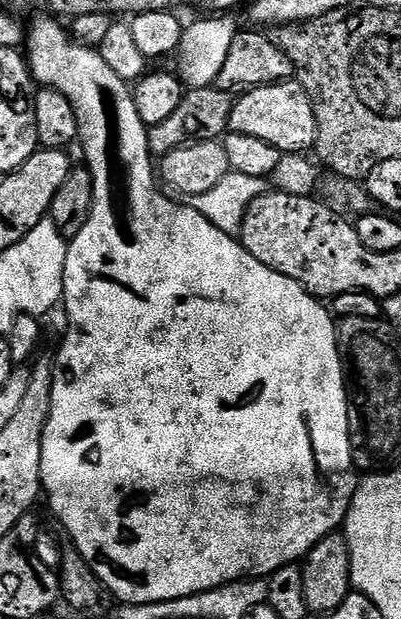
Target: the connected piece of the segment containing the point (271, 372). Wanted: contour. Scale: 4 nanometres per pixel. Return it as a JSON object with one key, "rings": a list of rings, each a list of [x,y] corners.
{"rings":[[[52,17],[37,19],[33,24],[28,24],[27,38],[23,44],[27,52],[29,72],[34,80],[41,87],[50,87],[61,91],[67,101],[71,101],[71,109],[75,109],[75,121],[79,121],[79,147],[85,150],[84,166],[88,167],[93,178],[93,208],[91,217],[87,217],[87,225],[71,240],[68,240],[69,252],[65,262],[65,294],[63,296],[63,308],[69,314],[69,332],[57,351],[55,366],[53,368],[53,388],[51,389],[51,413],[47,417],[47,425],[43,433],[43,445],[41,446],[41,481],[44,494],[49,495],[49,507],[53,515],[65,526],[64,534],[73,540],[77,551],[91,565],[95,577],[103,581],[103,585],[113,594],[114,600],[126,603],[158,603],[159,601],[175,601],[179,597],[191,597],[195,593],[210,591],[216,587],[222,587],[228,583],[234,583],[240,579],[250,577],[268,577],[276,573],[280,567],[286,567],[289,563],[297,563],[304,560],[309,550],[319,541],[323,541],[328,535],[334,534],[344,524],[345,514],[349,512],[349,506],[353,495],[357,491],[359,472],[353,465],[353,450],[349,440],[349,393],[345,385],[345,369],[341,361],[341,349],[337,342],[337,323],[331,314],[330,308],[322,300],[308,295],[291,277],[283,277],[283,273],[275,273],[263,265],[263,261],[255,261],[251,253],[234,236],[223,233],[207,221],[193,206],[176,203],[168,199],[159,186],[158,176],[155,174],[155,159],[149,153],[149,128],[139,117],[135,109],[133,92],[130,84],[125,83],[115,72],[103,61],[100,50],[92,47],[85,47],[73,38],[68,30],[65,31],[60,22]]]}

